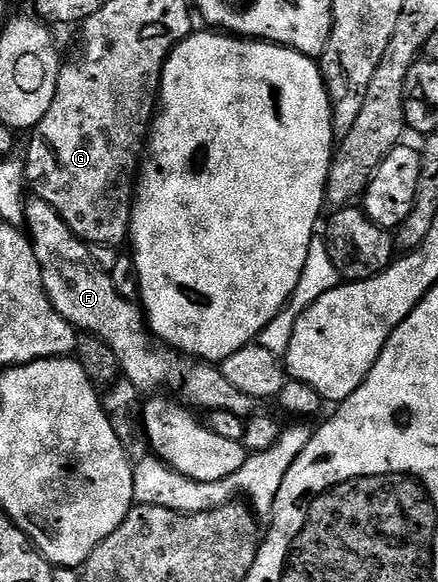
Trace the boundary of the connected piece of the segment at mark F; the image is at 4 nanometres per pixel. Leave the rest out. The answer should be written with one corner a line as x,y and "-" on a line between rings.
33,196
26,201
24,229
35,248
43,288
55,312
71,323
74,330
93,335
107,344
118,360
120,373
131,380
142,395
153,396
158,392
181,390
180,401
198,411
231,412
244,420
258,413
258,399
247,396
247,392
239,392
239,388
235,388
235,384
223,376
220,365
190,358
153,337
142,307
137,302
128,302
119,296
119,292
115,292
115,282
109,273
95,264
89,246
82,238
77,238
71,228
67,228
59,212
55,212
47,200

